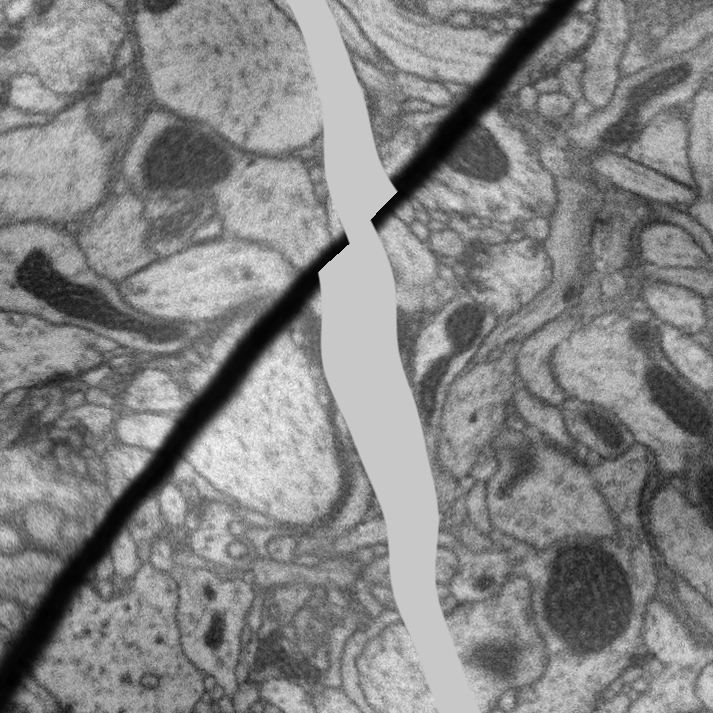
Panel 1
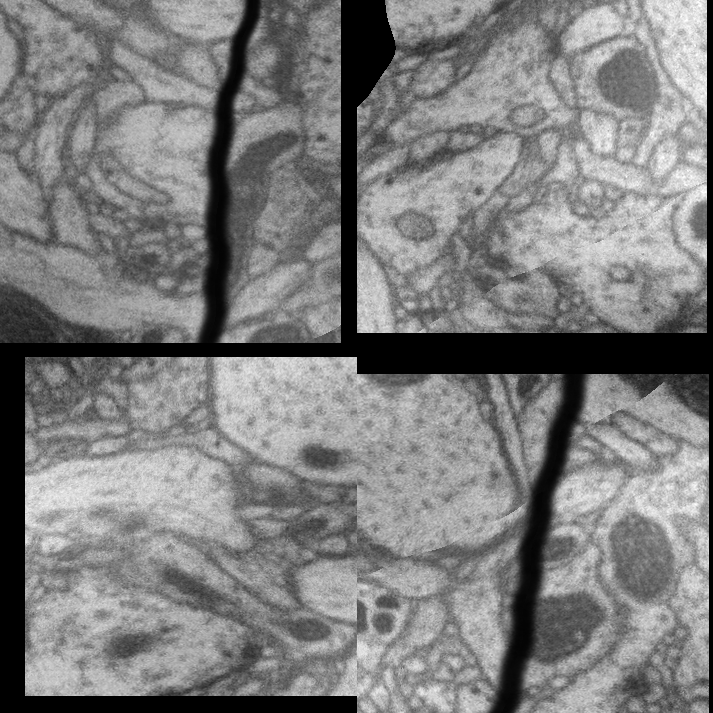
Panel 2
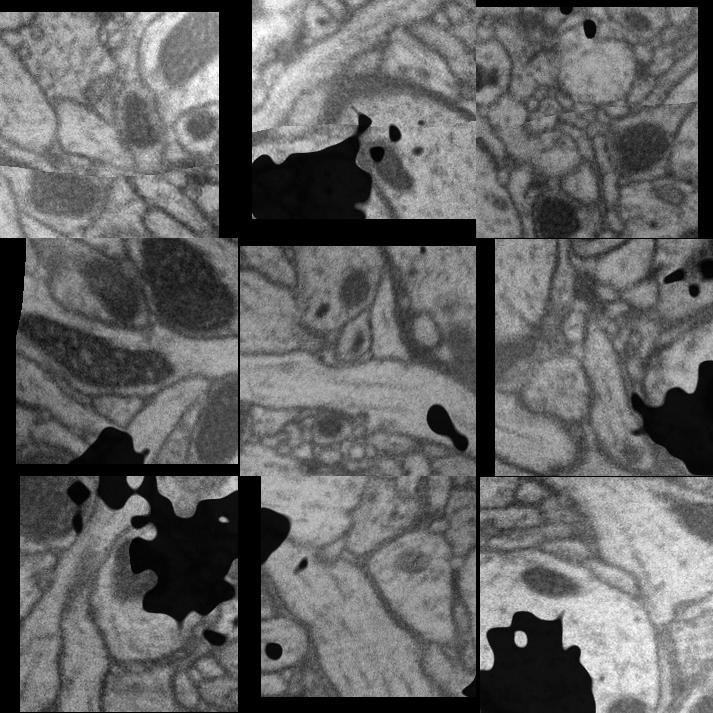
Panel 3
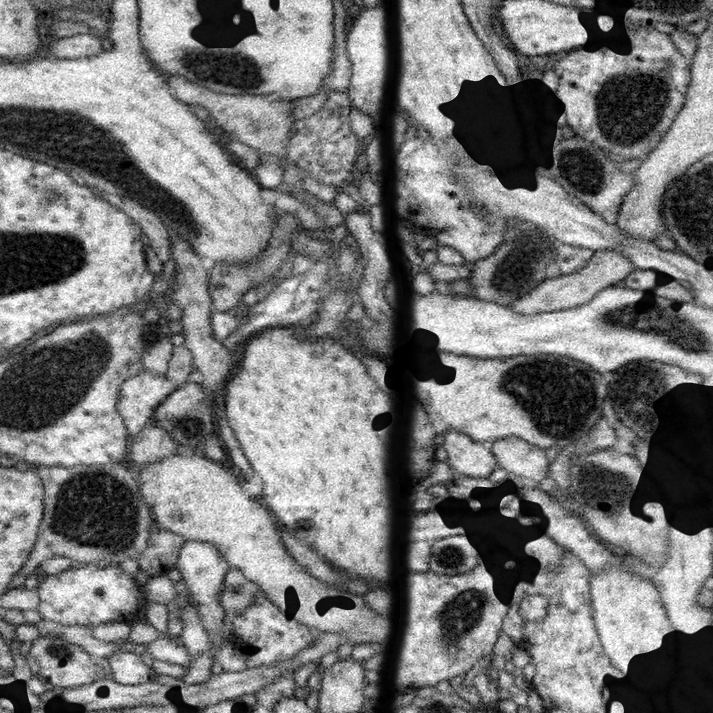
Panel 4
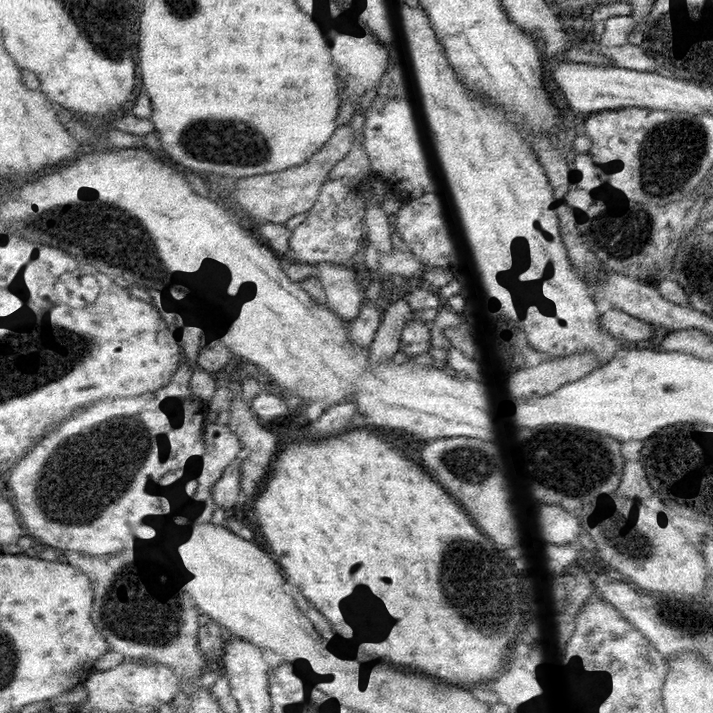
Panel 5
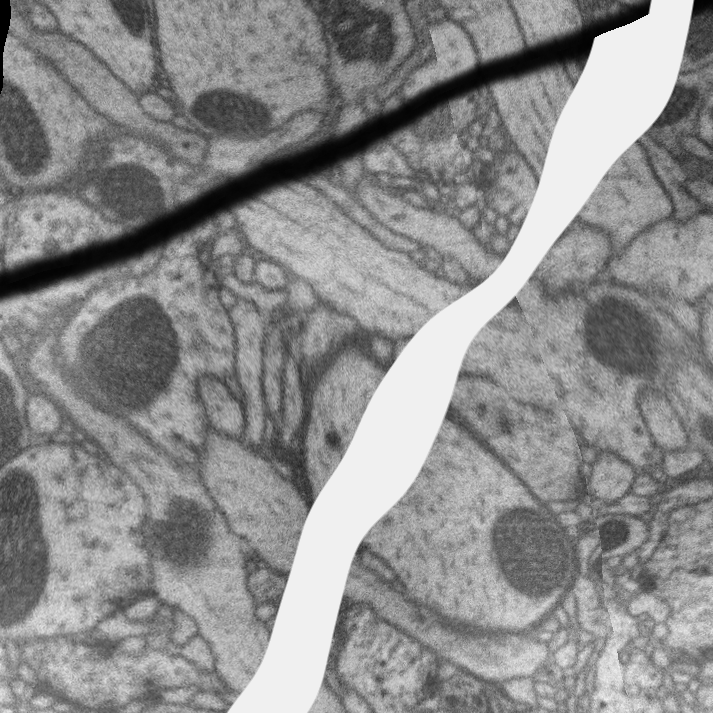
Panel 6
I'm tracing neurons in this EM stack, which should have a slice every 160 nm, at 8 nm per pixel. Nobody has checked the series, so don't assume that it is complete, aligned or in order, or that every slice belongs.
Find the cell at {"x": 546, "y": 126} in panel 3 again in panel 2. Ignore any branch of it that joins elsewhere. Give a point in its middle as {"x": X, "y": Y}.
{"x": 667, "y": 154}

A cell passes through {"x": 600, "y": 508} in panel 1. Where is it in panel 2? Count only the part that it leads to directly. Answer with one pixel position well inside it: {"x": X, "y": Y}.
{"x": 586, "y": 491}

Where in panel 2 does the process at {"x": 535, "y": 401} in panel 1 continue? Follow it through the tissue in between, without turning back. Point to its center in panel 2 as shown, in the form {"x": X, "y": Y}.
{"x": 626, "y": 450}

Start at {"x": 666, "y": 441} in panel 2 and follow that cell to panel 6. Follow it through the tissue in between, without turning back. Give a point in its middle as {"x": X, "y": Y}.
{"x": 665, "y": 427}

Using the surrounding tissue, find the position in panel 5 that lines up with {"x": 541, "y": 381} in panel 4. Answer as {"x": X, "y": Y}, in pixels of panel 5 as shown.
{"x": 565, "y": 451}

